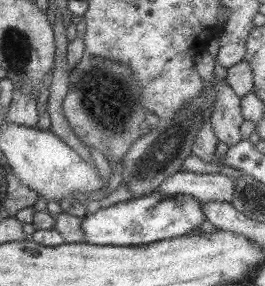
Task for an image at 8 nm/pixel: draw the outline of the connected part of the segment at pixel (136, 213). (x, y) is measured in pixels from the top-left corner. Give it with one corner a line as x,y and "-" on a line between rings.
152,192
146,196
132,198
129,201
116,203
106,209
99,209
96,213
86,214
81,221
81,231
84,235
84,244
94,246
142,246
148,243
158,242
174,237
182,237
184,235
198,232
198,225
204,220
201,211
201,203
188,195
161,195

